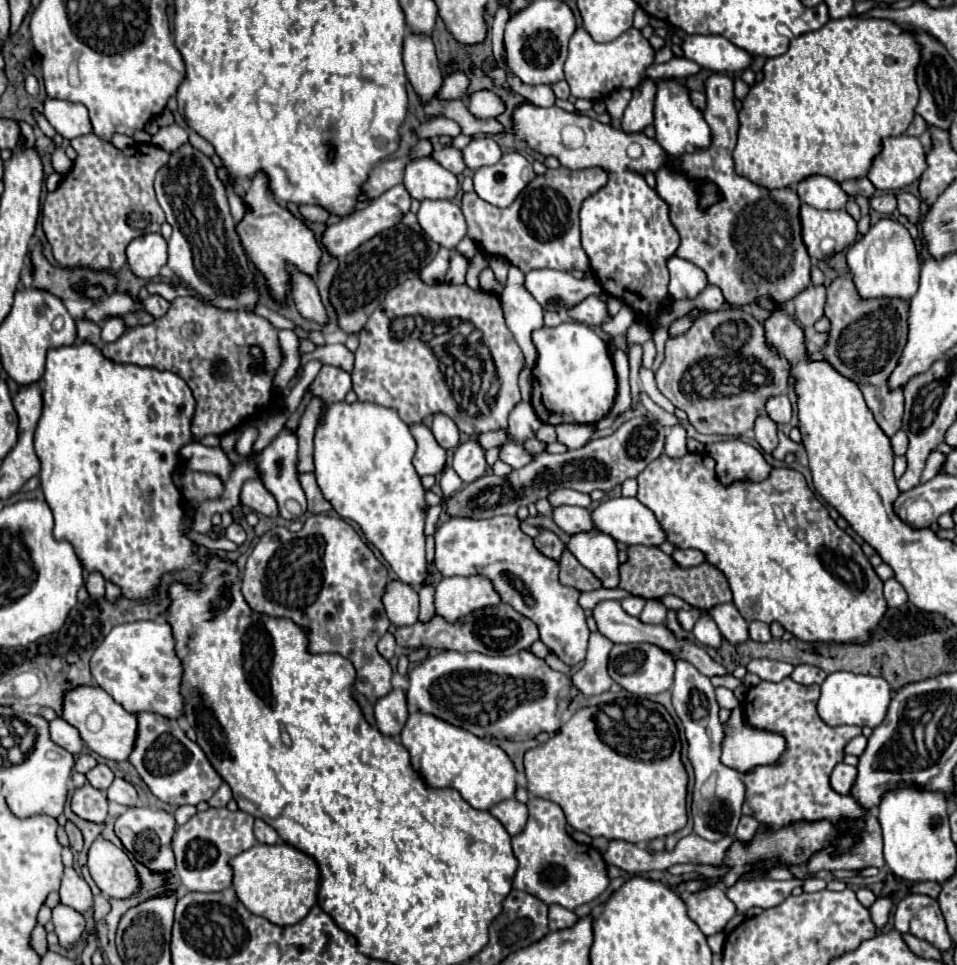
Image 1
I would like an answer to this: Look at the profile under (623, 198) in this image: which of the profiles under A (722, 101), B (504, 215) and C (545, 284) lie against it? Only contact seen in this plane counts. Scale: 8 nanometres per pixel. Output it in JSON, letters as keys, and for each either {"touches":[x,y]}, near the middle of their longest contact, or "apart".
{"A":{"touches":[670,218]},"B":{"touches":[579,220]},"C":{"touches":[597,282]}}

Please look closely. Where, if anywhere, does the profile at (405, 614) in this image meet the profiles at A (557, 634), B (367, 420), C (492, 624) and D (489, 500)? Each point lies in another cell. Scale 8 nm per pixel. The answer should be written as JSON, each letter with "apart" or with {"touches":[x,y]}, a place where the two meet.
{"A":"apart","B":{"touches":[407,583]},"C":{"touches":[407,625]},"D":"apart"}

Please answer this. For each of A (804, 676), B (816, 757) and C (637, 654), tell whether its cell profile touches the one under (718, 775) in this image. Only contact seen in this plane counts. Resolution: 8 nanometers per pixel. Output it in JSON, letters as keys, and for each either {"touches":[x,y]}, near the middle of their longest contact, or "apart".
{"A":"apart","B":{"touches":[745,793]},"C":{"touches":[673,675]}}

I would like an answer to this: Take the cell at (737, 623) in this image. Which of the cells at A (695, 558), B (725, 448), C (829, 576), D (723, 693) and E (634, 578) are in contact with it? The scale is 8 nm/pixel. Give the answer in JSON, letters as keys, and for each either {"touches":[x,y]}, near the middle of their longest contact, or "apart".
{"A":"apart","B":"apart","C":{"touches":[739,612]},"D":"apart","E":{"touches":[719,603]}}

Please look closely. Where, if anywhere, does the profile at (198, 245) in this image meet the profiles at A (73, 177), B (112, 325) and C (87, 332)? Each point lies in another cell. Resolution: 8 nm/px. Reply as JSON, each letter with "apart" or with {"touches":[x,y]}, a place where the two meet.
{"A":{"touches":[154,190]},"B":"apart","C":"apart"}

